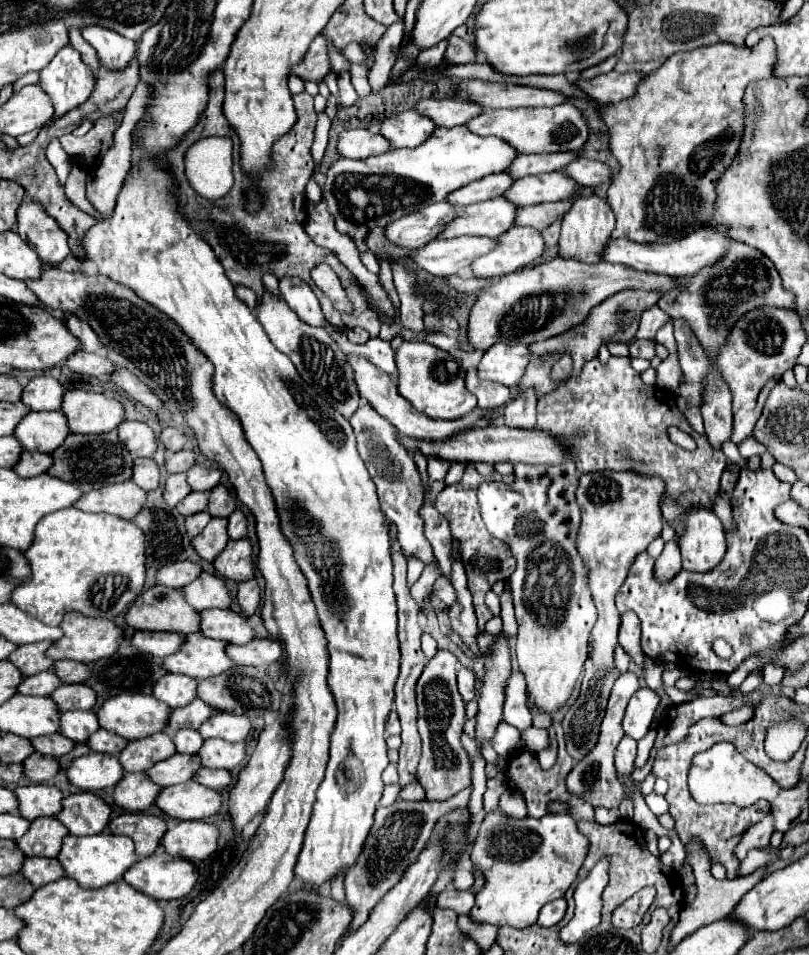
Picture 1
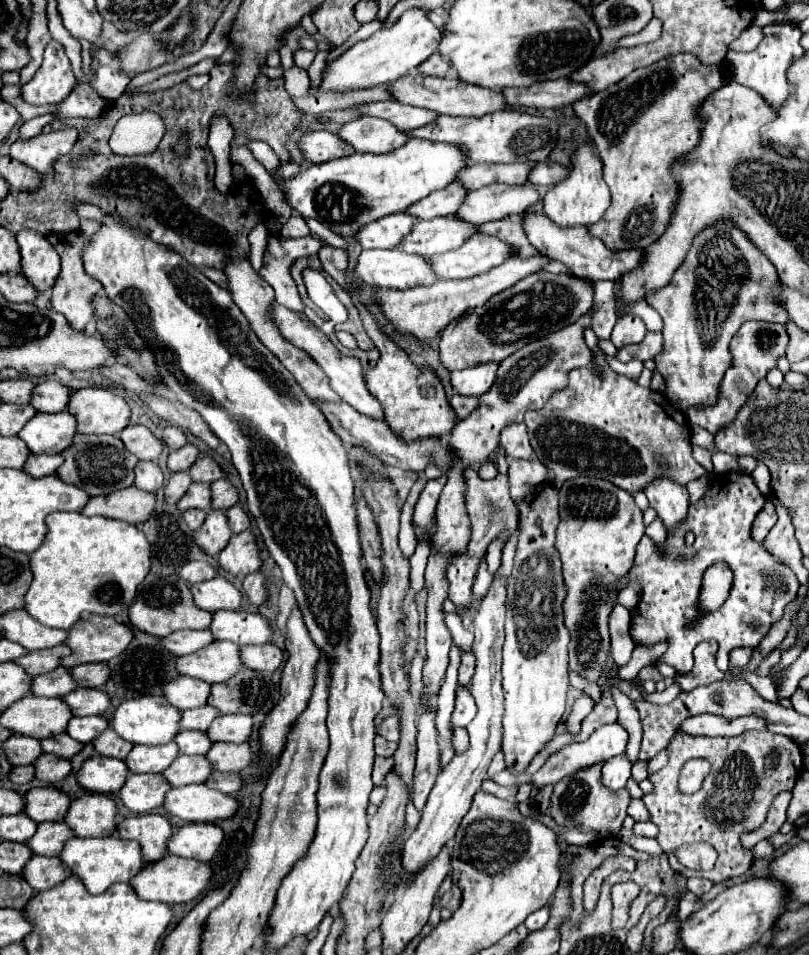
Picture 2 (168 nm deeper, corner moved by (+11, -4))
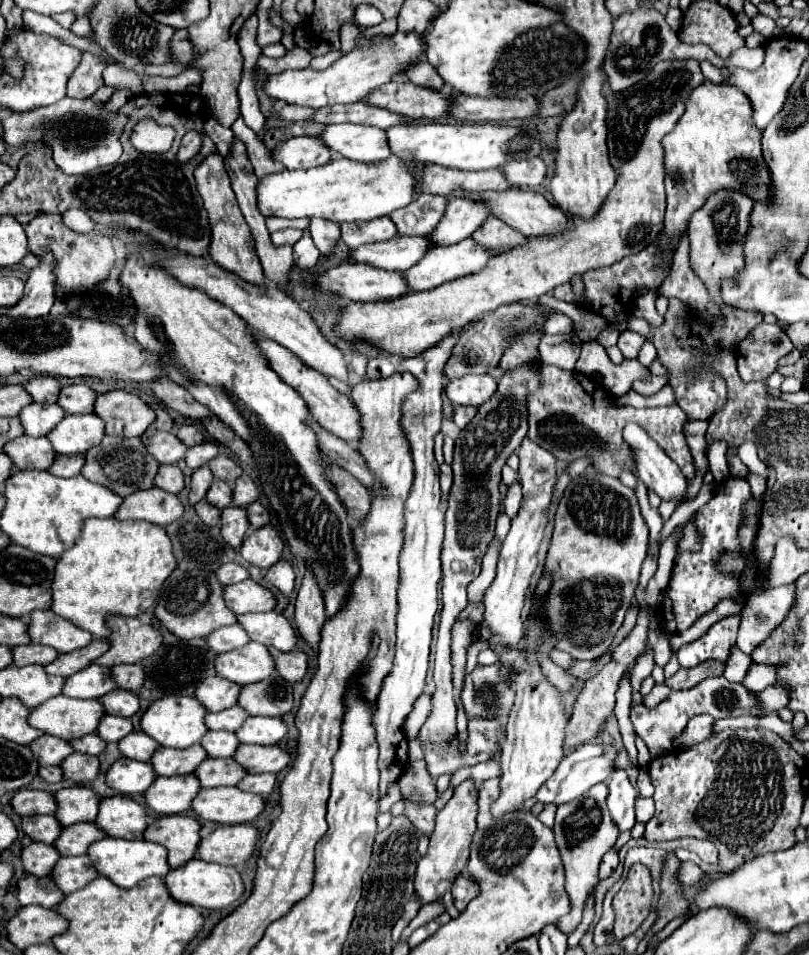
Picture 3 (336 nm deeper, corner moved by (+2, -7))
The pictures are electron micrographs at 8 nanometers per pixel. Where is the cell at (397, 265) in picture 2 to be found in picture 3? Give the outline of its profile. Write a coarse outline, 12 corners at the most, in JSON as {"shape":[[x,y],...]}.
{"shape":[[359,261],[329,269],[319,287],[351,301],[397,299],[403,273]]}

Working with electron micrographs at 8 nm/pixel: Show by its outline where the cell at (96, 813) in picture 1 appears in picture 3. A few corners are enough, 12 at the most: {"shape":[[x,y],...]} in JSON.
{"shape":[[121,795],[99,801],[95,825],[115,839],[139,839],[145,807]]}

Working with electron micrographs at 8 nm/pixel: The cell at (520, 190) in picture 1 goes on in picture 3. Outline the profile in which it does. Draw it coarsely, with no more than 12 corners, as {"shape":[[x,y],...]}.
{"shape":[[451,199],[429,237],[453,245],[471,237],[491,209],[469,199]]}

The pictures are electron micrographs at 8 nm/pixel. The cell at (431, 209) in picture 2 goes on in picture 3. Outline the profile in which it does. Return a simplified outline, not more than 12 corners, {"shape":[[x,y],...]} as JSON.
{"shape":[[419,193],[393,211],[401,235],[435,231],[447,209],[437,193]]}

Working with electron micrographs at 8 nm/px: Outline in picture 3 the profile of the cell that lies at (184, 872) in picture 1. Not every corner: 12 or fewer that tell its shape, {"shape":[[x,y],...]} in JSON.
{"shape":[[197,857],[165,875],[169,895],[221,909],[243,895],[235,867]]}

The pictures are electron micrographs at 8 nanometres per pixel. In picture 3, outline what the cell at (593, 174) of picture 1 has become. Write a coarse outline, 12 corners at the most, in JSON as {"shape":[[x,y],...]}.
{"shape":[[543,159],[503,165],[515,187],[539,187],[547,177]]}

